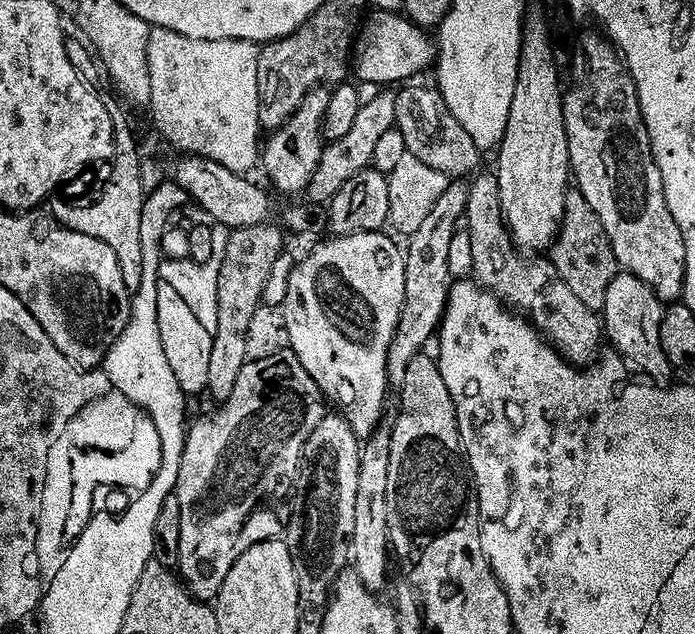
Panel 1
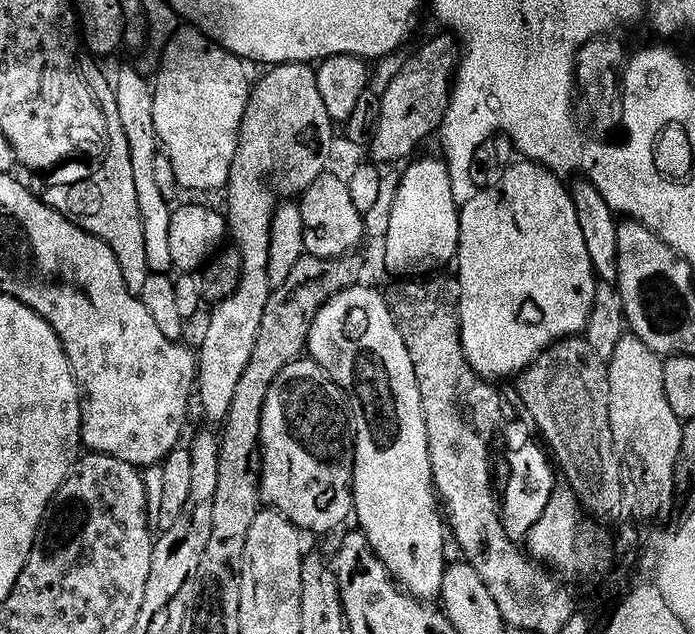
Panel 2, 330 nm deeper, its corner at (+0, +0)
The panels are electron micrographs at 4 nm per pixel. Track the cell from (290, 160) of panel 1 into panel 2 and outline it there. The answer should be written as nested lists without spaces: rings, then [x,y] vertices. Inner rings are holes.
[[[323,175],[310,186],[298,200],[304,227],[304,250],[309,256],[323,260],[338,260],[347,257],[360,243],[366,240],[364,218],[350,196],[348,182]]]

